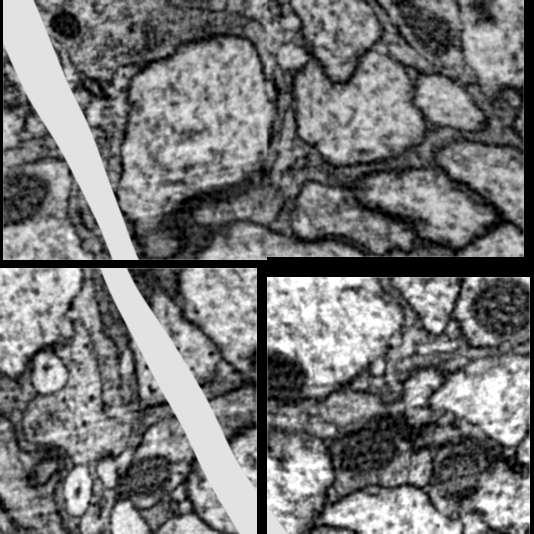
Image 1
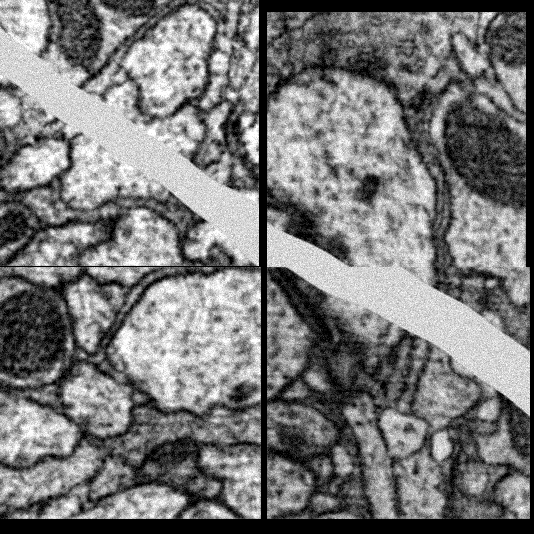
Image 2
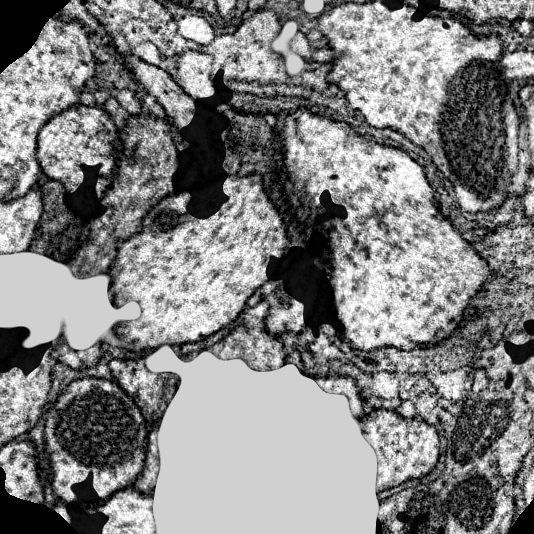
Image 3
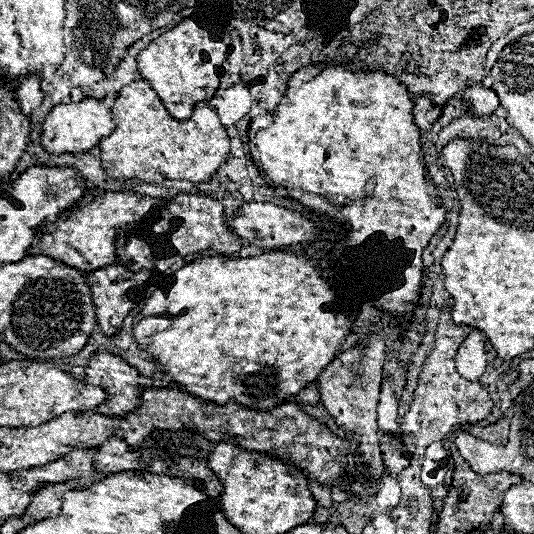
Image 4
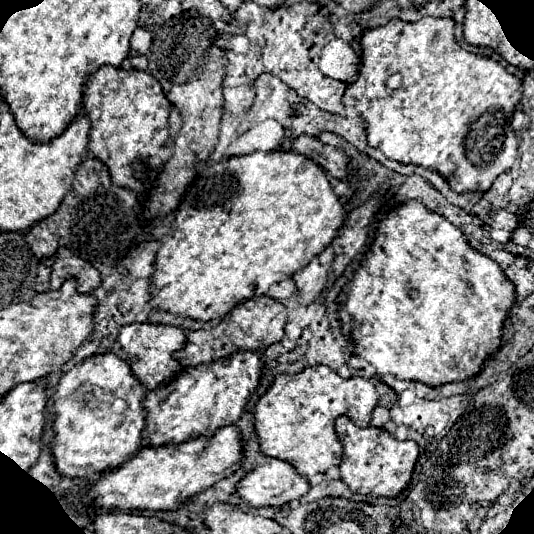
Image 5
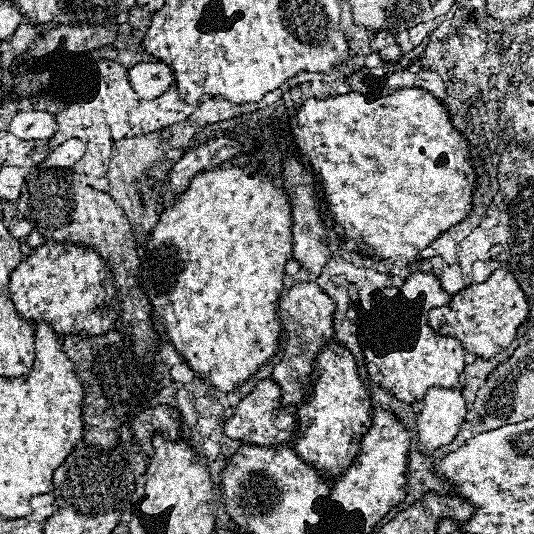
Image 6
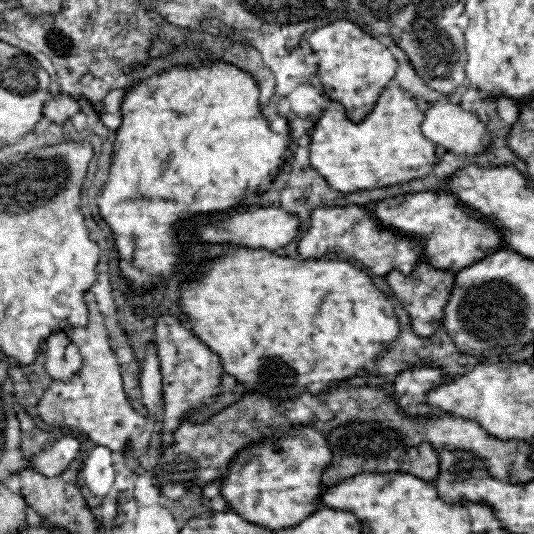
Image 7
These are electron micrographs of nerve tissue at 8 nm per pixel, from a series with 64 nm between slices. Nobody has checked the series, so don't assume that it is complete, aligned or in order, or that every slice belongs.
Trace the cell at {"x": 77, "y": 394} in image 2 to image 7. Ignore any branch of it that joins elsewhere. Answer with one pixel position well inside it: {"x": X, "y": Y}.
{"x": 412, "y": 389}

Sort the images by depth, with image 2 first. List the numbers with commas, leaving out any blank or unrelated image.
2, 3, 4, 7, 1, 6, 5

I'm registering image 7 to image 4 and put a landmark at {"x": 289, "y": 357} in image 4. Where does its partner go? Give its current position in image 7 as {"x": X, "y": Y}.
{"x": 255, "y": 353}

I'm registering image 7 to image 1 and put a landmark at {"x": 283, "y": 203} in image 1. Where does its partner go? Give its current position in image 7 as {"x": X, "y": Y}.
{"x": 286, "y": 224}

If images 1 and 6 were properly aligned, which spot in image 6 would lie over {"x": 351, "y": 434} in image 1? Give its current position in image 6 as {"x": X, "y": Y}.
{"x": 123, "y": 357}

